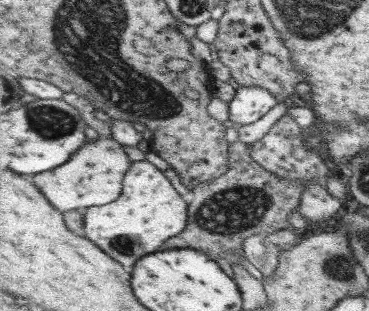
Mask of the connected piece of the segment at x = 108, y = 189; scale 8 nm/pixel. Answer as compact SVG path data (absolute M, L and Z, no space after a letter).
M99 136L79 148L63 168L55 168L55 172L34 175L33 180L39 190L49 198L49 202L55 204L55 208L59 208L60 211L69 212L83 208L86 210L89 207L115 202L122 195L124 179L133 164L118 140L112 136Z

